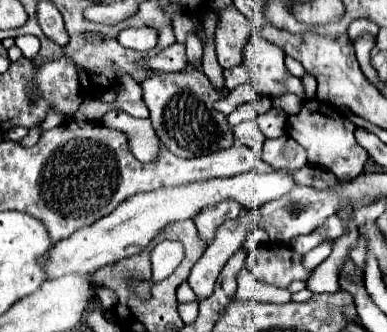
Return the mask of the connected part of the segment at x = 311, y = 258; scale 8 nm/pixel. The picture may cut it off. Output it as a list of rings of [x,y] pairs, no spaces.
[[[320,243],[318,247],[314,247],[312,251],[308,251],[304,255],[304,267],[306,269],[316,269],[316,265],[320,265],[328,255],[332,253],[332,243]]]

